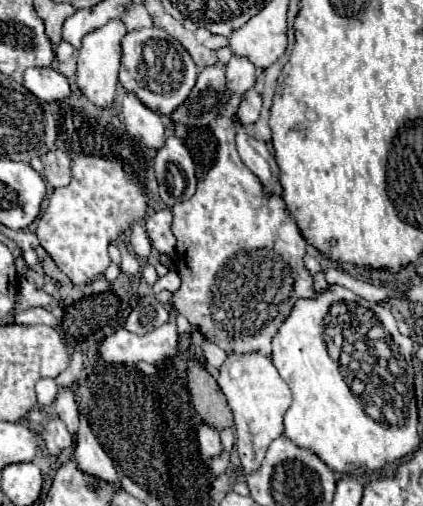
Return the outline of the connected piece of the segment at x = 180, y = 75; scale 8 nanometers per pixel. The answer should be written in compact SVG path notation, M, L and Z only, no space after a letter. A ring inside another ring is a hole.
M141 28L129 32L123 38L123 58L119 70L119 82L125 90L131 90L145 106L151 106L157 114L171 114L179 104L183 104L195 86L197 66L189 52L161 28Z

